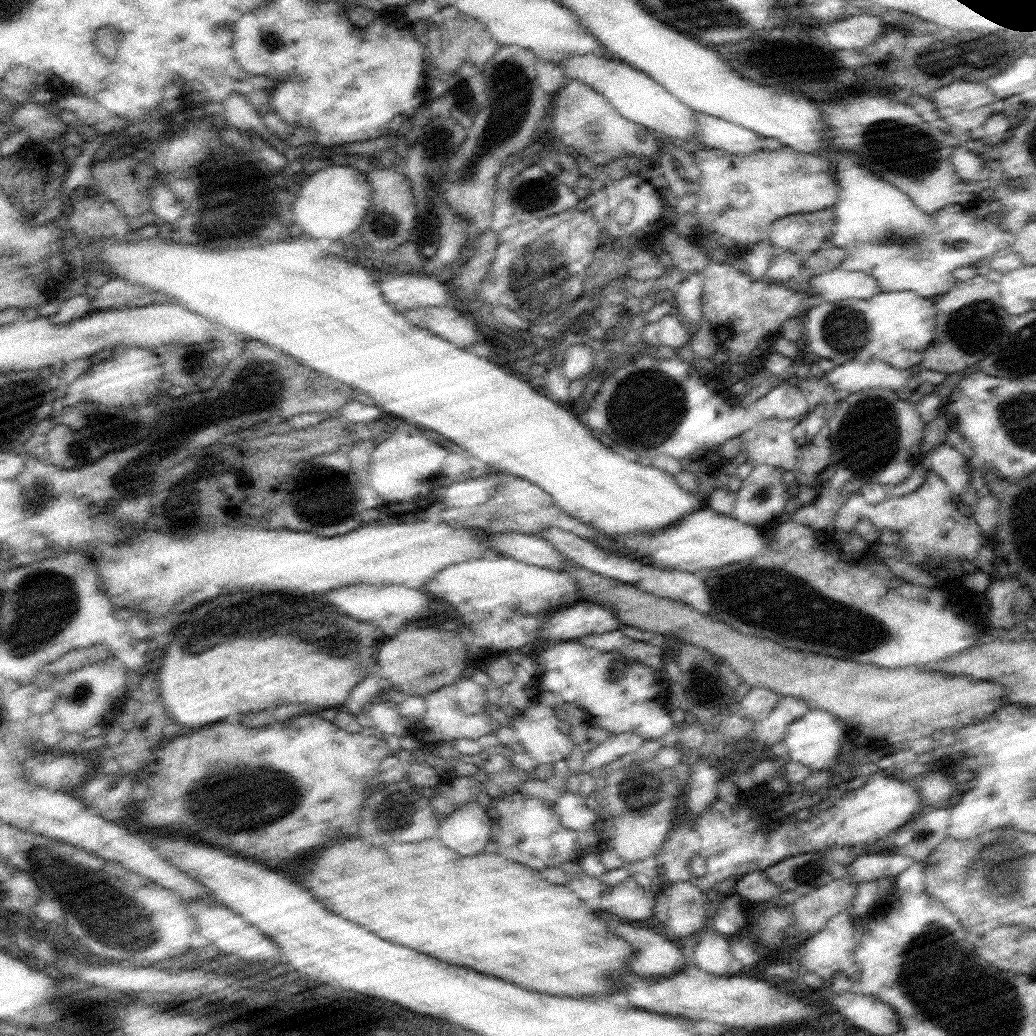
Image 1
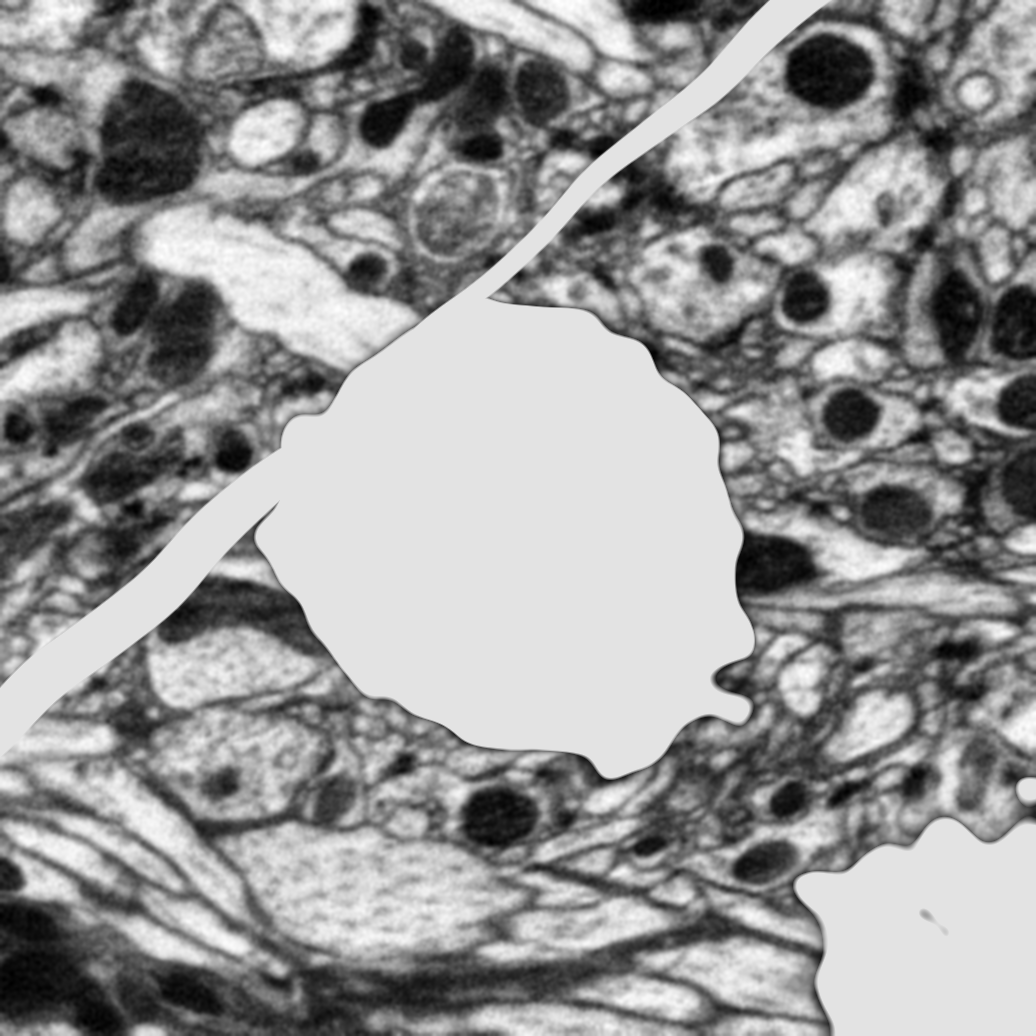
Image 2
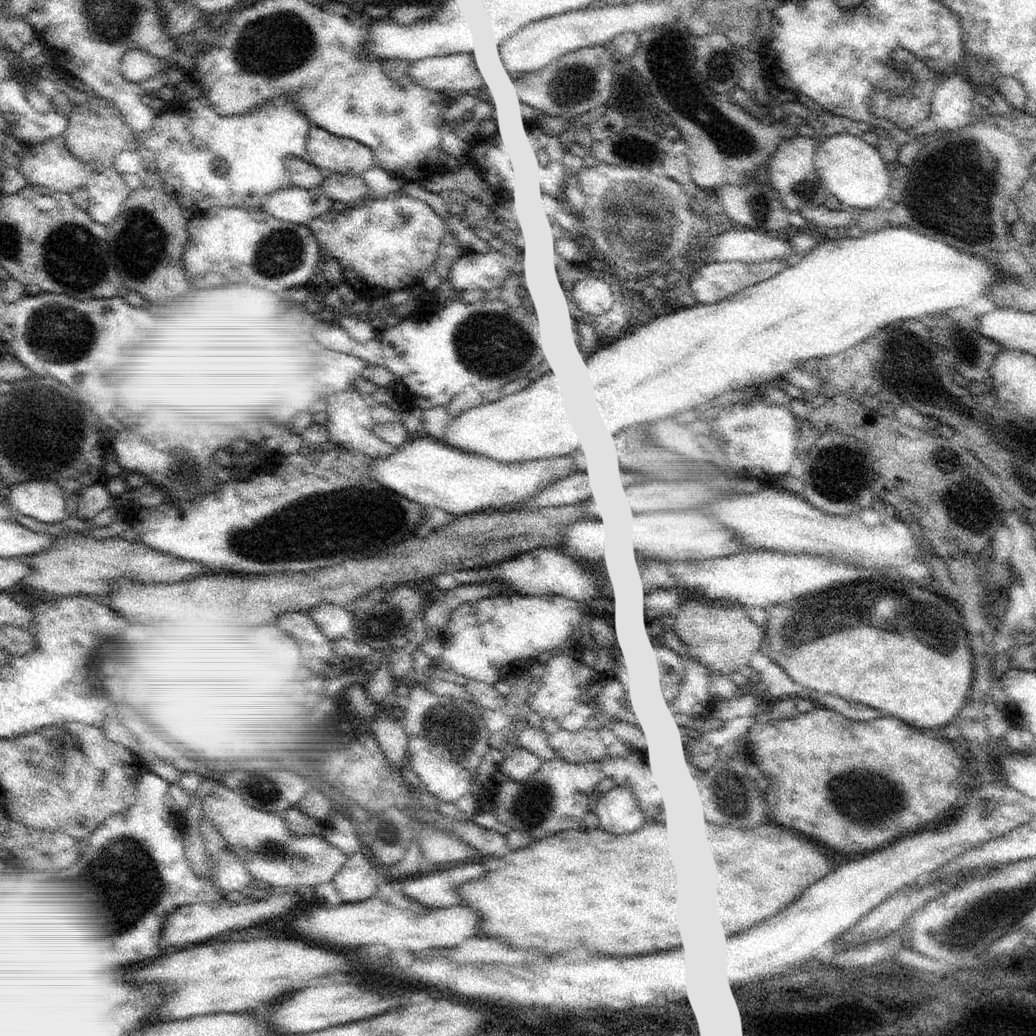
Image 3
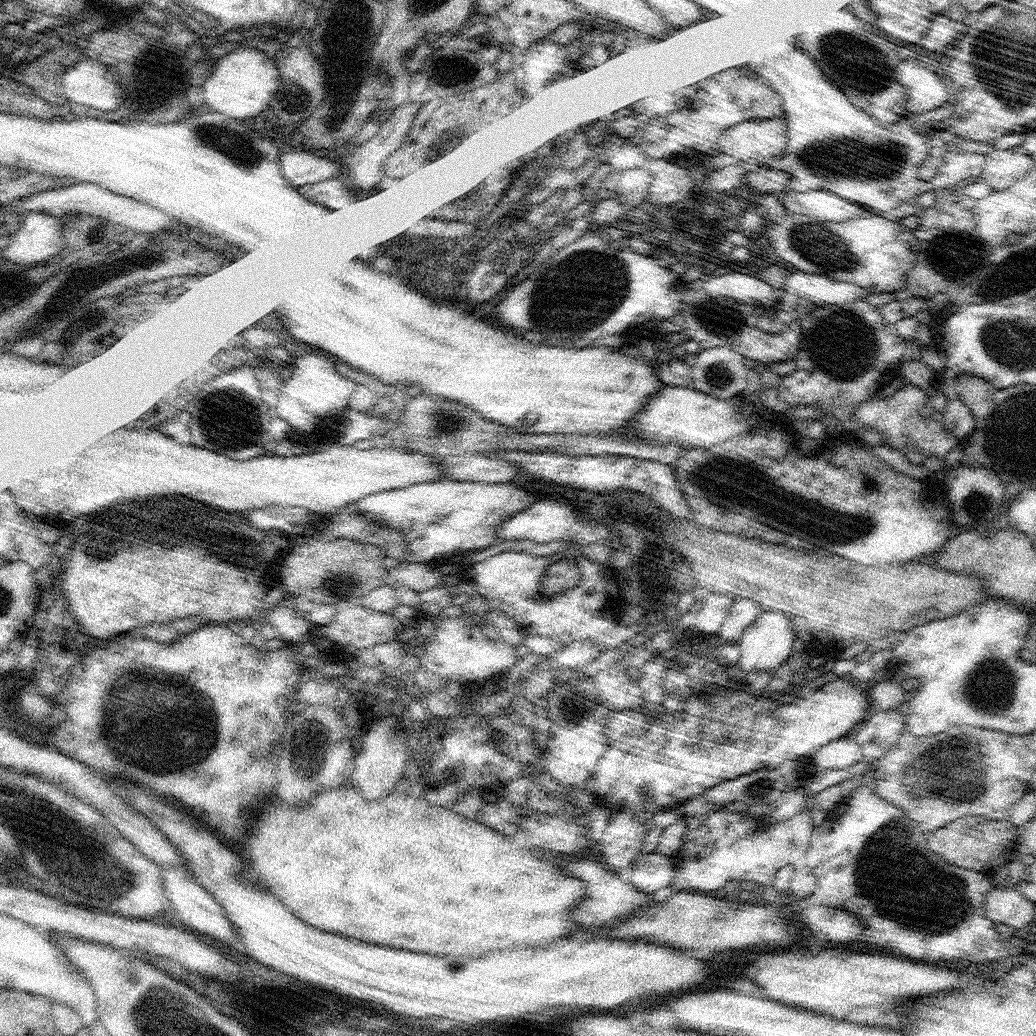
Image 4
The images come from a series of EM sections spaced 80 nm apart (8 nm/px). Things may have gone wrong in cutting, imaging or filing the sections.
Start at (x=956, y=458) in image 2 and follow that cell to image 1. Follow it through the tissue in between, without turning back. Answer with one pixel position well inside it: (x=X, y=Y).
(x=955, y=469)

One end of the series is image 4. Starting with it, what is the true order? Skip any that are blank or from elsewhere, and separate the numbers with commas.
4, 1, 3, 2

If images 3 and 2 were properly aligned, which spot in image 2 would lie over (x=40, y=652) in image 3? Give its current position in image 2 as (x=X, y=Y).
(x=1018, y=666)

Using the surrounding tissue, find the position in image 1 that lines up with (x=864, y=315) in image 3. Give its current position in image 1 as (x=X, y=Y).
(x=317, y=342)

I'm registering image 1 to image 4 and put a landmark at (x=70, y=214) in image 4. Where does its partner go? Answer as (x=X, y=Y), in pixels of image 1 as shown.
(x=151, y=341)

